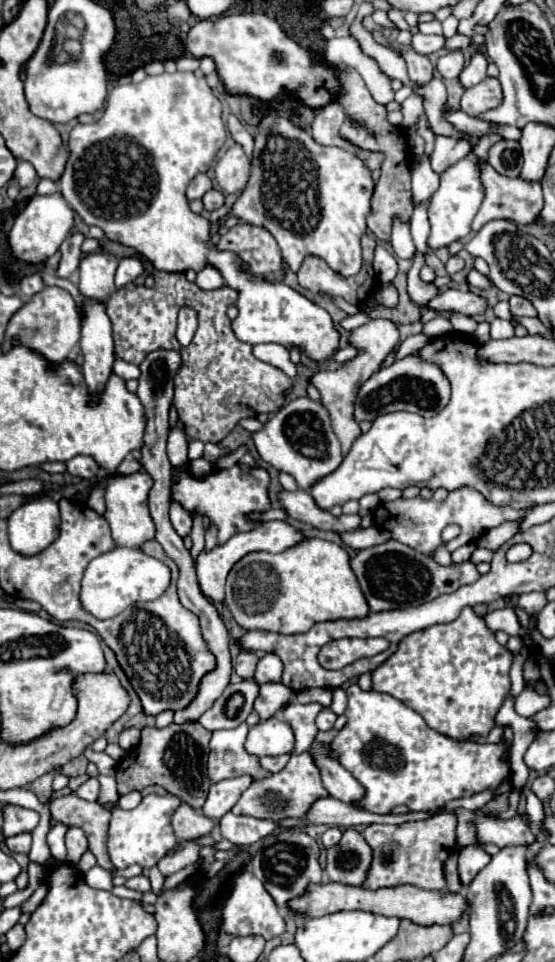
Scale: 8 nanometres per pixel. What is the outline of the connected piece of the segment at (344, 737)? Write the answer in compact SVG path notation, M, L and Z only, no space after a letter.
M351 684L347 690L347 726L335 736L331 742L333 752L343 768L347 768L365 788L365 796L357 802L357 810L367 810L375 814L389 814L395 806L405 804L411 810L435 810L445 806L449 800L457 800L463 796L473 796L485 788L497 788L507 776L509 766L501 762L501 754L505 744L473 744L459 742L445 734L435 732L425 724L425 720L403 702L389 694L381 694L375 690L361 690L359 684Z

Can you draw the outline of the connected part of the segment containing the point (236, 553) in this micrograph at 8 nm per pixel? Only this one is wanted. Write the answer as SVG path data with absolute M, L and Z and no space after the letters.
M275 520L275 522L263 522L263 524L259 524L259 526L255 526L253 530L247 530L247 532L237 532L225 544L217 544L213 550L201 550L197 560L195 560L195 568L197 568L197 580L199 580L199 588L201 588L203 596L211 602L223 602L223 598L225 598L225 578L227 578L229 570L233 568L233 564L237 560L241 560L245 554L257 552L257 550L283 552L285 548L291 548L293 544L297 544L301 540L303 540L303 534L299 534L293 526Z

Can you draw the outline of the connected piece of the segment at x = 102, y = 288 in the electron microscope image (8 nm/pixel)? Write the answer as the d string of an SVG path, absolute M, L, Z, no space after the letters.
M93 252L81 258L79 292L87 300L107 300L117 288L113 276L119 260L109 252Z

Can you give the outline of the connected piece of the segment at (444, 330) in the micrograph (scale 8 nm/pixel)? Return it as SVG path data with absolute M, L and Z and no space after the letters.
M435 316L433 320L423 324L423 334L427 334L429 338L441 338L441 336L449 336L453 334L453 326L447 318L443 316Z

